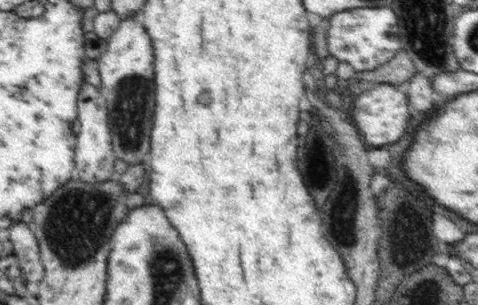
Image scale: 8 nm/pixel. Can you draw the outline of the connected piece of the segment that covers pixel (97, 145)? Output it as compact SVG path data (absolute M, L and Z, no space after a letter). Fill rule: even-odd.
M83 82L78 91L76 103L77 118L80 121L80 130L76 133L75 147L75 178L86 183L102 183L116 177L114 160L117 159L113 150L113 137L110 133L107 103L100 88Z

